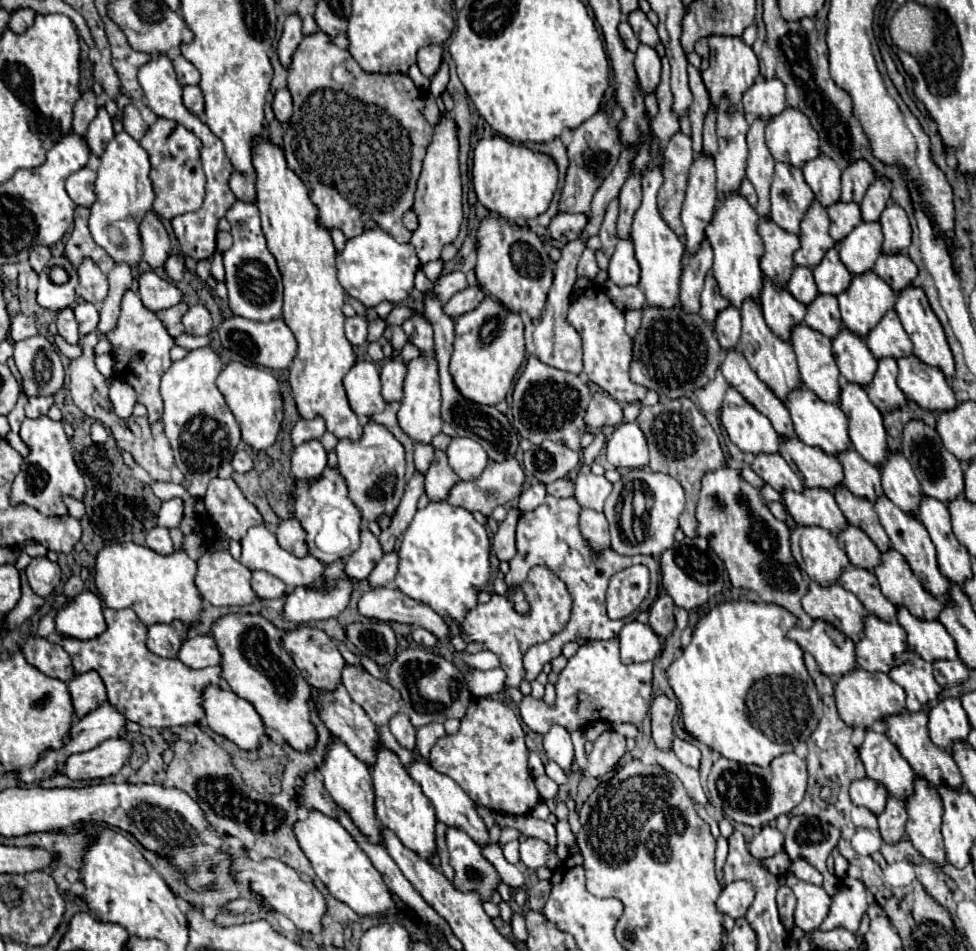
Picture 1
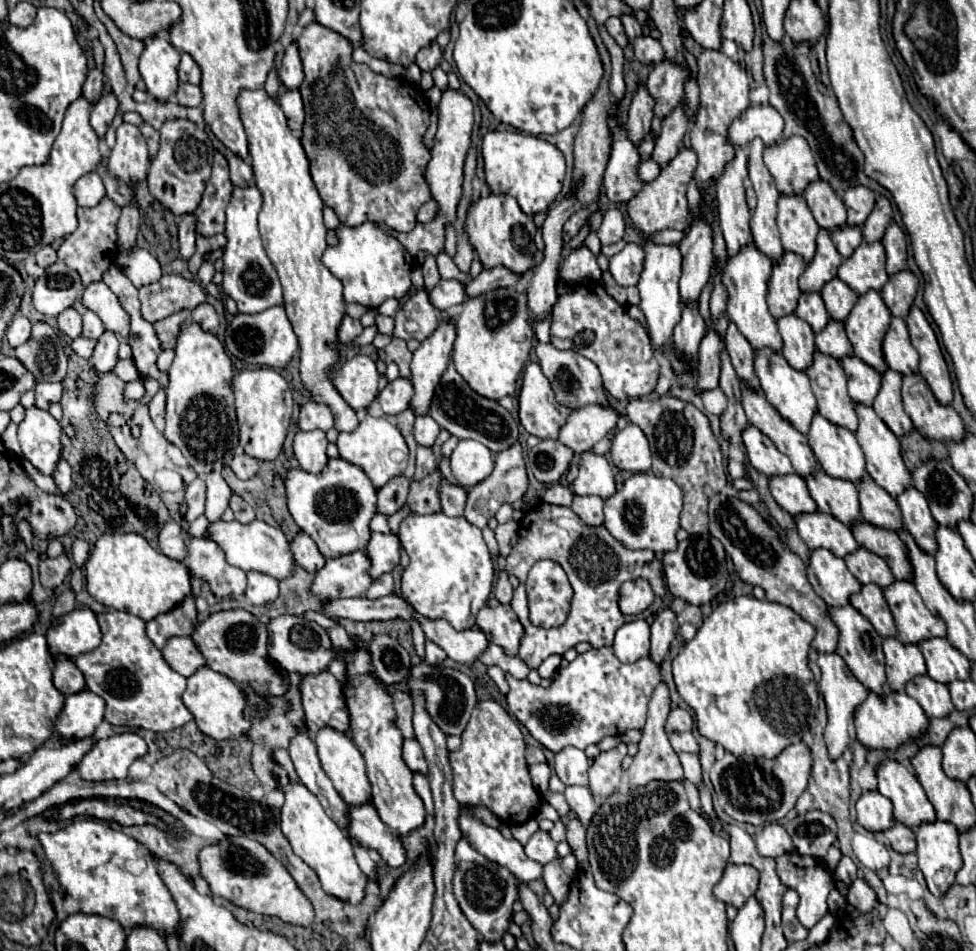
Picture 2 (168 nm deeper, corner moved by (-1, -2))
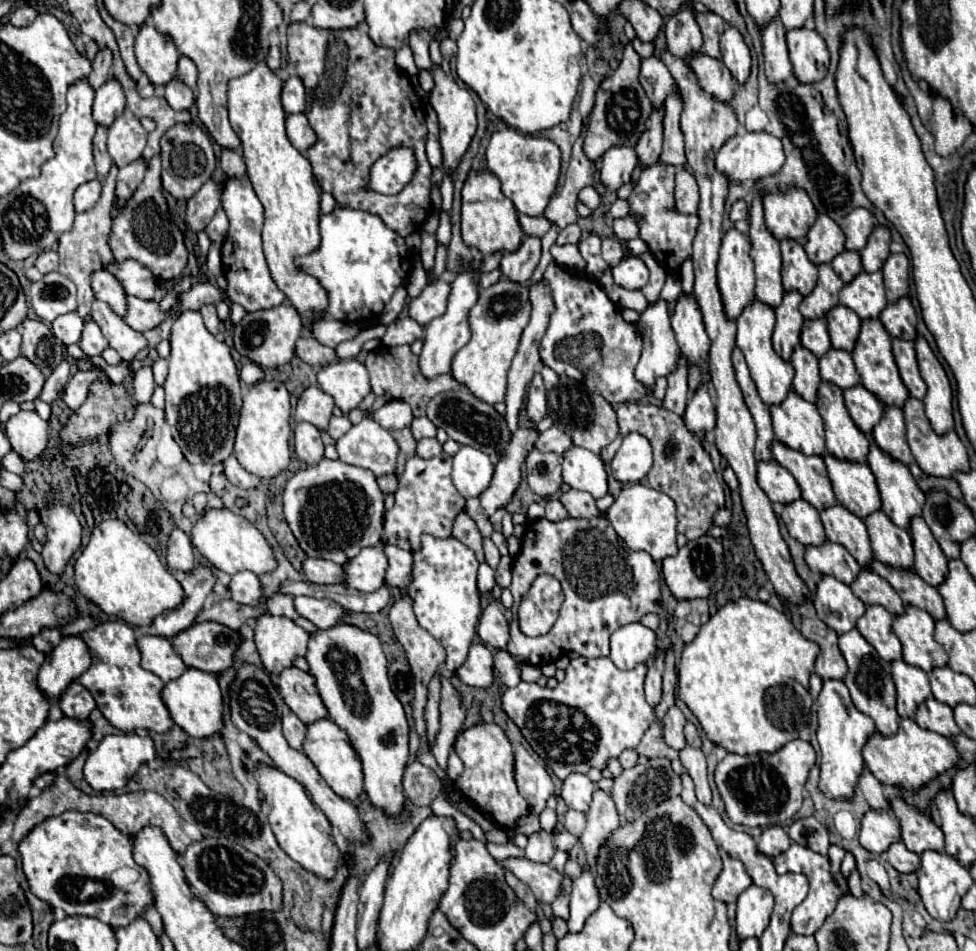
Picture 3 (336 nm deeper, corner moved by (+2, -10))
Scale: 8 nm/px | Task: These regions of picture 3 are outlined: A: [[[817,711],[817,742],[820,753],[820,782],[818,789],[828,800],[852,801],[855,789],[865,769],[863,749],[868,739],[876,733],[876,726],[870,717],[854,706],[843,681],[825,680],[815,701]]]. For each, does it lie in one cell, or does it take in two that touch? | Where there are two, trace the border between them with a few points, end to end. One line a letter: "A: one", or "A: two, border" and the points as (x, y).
A: one

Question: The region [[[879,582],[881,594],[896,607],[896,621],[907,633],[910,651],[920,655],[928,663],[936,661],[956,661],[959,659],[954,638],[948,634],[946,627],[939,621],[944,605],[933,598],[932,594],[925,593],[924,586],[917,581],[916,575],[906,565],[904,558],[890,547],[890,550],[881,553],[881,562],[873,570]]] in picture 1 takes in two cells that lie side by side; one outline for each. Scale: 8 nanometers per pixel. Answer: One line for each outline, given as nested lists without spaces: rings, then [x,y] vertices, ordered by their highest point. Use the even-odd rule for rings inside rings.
[[[893,548],[881,553],[881,562],[873,572],[879,582],[881,594],[896,609],[904,608],[919,620],[939,621],[944,605],[933,598],[932,594],[925,593],[924,586],[921,586],[904,558]]]
[[[904,608],[897,609],[896,621],[907,633],[910,651],[928,663],[959,659],[954,638],[940,621],[919,620]]]

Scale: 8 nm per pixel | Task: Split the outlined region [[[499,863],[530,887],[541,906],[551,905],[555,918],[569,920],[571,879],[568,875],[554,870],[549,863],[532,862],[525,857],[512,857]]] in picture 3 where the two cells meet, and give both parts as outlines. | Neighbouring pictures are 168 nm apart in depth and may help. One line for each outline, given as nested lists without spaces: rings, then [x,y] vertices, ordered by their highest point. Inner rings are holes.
[[[512,857],[499,863],[530,887],[530,891],[541,906],[553,904],[563,891],[565,875],[554,870],[549,863],[532,862],[525,857]]]
[[[565,875],[563,881],[563,891],[560,896],[554,900],[551,904],[551,908],[554,912],[555,918],[562,918],[562,920],[569,920],[569,903],[570,903],[570,893],[571,893],[571,879],[568,875]]]

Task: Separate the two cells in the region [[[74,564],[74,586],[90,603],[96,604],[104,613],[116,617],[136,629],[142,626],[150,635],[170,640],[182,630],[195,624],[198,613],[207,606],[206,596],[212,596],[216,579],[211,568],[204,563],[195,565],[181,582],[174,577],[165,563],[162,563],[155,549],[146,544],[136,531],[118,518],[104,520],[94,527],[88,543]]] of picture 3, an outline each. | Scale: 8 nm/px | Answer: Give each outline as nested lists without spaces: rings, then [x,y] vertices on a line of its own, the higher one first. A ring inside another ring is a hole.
[[[118,518],[104,520],[94,527],[88,543],[82,550],[74,564],[74,586],[90,603],[96,604],[104,613],[116,617],[136,629],[142,626],[145,631],[150,623],[165,612],[176,608],[183,601],[184,591],[180,582],[170,572],[165,563],[162,563],[155,549],[146,544],[136,531]]]
[[[204,563],[195,565],[187,572],[184,580],[180,582],[184,591],[183,601],[172,610],[165,610],[156,616],[145,632],[154,636],[162,636],[170,640],[182,630],[195,624],[198,613],[207,606],[206,596],[212,596],[212,588],[216,579],[211,568]]]

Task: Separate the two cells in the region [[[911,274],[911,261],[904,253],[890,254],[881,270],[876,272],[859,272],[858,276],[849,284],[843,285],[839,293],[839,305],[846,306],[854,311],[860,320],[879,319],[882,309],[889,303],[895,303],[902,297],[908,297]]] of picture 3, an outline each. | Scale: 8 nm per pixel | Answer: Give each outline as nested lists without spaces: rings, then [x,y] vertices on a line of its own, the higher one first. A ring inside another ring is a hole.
[[[904,253],[890,254],[881,269],[885,284],[885,295],[889,303],[908,297],[911,261]]]
[[[881,270],[859,272],[839,293],[839,305],[850,308],[860,320],[879,319],[888,304]]]

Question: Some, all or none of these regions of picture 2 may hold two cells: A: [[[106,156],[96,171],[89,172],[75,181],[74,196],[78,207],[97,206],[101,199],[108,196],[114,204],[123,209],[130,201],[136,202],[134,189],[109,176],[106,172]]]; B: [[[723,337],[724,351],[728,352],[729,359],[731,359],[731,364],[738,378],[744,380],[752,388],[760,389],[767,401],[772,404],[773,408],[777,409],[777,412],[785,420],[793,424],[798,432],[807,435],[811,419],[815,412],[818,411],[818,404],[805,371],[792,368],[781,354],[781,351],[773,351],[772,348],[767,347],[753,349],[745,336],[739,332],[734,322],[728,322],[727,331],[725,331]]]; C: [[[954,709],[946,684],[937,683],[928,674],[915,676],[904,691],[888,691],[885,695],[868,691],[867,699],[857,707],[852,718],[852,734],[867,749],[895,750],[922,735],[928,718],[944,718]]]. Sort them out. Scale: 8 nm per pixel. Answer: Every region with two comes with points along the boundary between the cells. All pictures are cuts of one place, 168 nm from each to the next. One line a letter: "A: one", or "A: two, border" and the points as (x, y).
A: two, border (96, 170), (103, 182), (106, 195)
B: two, border (754, 349), (753, 370), (760, 388)
C: two, border (904, 691), (918, 704), (928, 717)

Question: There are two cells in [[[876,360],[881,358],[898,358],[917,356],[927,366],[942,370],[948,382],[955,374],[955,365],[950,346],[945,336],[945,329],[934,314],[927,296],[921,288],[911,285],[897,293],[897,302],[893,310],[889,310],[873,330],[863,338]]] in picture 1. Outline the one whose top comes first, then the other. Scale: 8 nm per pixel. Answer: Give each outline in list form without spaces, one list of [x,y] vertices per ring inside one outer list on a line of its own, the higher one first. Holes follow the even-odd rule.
[[[913,285],[908,286],[902,292],[897,293],[897,302],[893,310],[898,313],[904,331],[912,340],[913,355],[917,356],[927,366],[942,370],[950,383],[955,374],[953,355],[946,340],[945,329],[943,329],[940,320],[934,314],[925,292]]]
[[[889,310],[873,330],[863,338],[876,360],[898,358],[913,355],[913,344],[898,318],[895,310]]]

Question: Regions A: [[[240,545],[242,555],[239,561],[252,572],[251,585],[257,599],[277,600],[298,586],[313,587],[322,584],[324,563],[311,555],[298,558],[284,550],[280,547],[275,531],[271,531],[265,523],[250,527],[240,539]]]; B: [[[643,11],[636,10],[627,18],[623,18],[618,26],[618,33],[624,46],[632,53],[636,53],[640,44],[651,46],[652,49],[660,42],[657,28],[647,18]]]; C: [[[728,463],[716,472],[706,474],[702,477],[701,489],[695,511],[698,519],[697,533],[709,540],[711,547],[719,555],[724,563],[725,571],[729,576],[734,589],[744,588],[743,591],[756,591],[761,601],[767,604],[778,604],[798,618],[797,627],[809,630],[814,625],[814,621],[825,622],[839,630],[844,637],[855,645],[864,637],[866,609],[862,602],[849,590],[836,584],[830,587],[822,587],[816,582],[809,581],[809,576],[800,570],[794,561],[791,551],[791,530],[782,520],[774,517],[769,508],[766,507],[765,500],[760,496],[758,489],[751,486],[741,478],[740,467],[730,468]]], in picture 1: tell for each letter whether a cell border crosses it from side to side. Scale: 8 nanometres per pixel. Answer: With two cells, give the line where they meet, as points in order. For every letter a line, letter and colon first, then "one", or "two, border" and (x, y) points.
A: two, border (252, 572), (255, 570), (267, 571), (275, 575), (288, 589)
B: two, border (626, 18), (632, 32), (641, 43)
C: two, border (810, 582), (800, 602), (803, 609), (814, 620)

